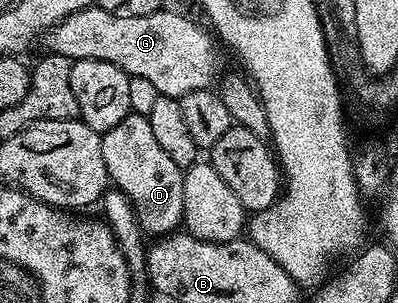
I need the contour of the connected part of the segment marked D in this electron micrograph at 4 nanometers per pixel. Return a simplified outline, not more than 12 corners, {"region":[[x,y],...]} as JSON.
{"region":[[130,112],[102,138],[144,234],[182,226],[184,170]]}

